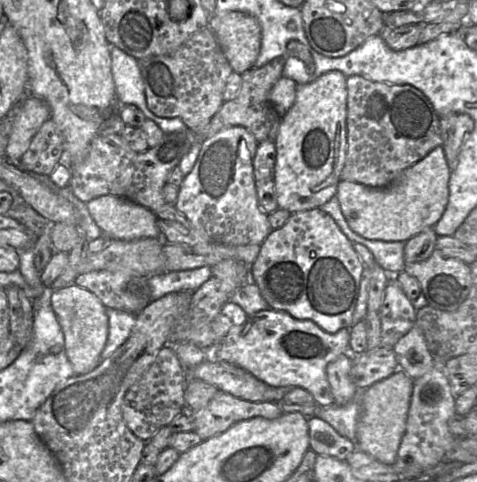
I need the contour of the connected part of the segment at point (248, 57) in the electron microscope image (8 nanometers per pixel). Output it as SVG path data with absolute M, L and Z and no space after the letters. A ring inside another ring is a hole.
M240 11L212 14L208 27L234 72L241 75L254 66L261 46L261 27L254 16Z

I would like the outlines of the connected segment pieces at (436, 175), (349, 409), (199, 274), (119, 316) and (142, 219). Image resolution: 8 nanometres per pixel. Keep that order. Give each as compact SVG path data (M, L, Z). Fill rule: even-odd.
M441 145L405 169L386 188L370 188L340 180L336 196L349 227L361 237L369 240L406 242L427 228L435 228L448 203L449 179L450 168Z
M359 396L345 405L319 407L314 416L328 422L339 434L356 443L360 413Z
M203 266L194 269L158 273L148 277L151 301L180 291L195 291L212 276L211 269Z
M106 308L108 337L101 352L101 361L115 352L129 337L136 322L136 315L121 310Z
M103 195L87 202L90 215L109 240L160 238L155 213L126 198Z

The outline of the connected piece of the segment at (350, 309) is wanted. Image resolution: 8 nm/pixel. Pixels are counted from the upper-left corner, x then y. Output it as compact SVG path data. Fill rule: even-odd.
M319 208L292 213L286 223L279 229L271 230L260 245L260 251L255 261L249 266L250 281L257 285L261 296L272 310L287 312L297 320L311 320L327 333L336 333L342 328L353 325L353 314L358 299L360 282L366 267L354 250L353 243L345 236L333 218Z

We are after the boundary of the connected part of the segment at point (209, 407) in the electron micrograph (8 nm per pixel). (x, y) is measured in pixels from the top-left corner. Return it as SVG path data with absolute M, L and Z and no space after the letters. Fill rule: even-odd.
M218 391L203 408L192 411L194 428L201 439L226 431L233 424L254 417L275 419L284 413L276 402L251 402Z

